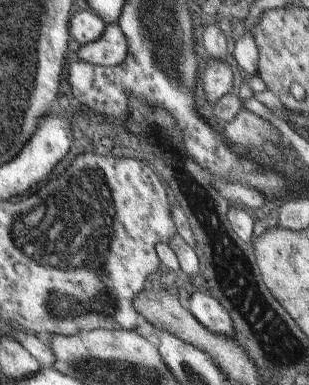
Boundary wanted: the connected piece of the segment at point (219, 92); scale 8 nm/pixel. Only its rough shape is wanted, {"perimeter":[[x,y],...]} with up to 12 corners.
{"perimeter":[[213,59],[204,77],[211,105],[233,93],[235,73],[228,60]]}

